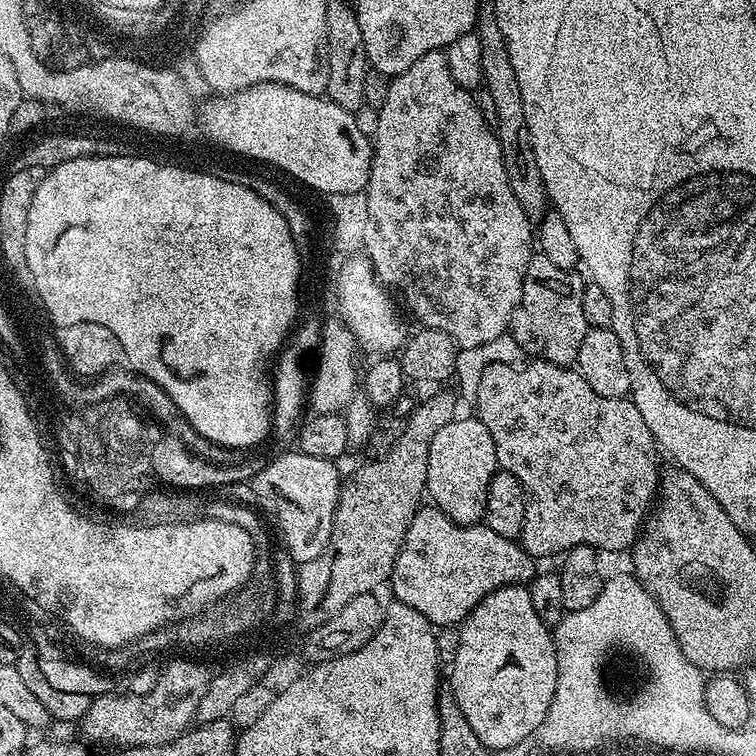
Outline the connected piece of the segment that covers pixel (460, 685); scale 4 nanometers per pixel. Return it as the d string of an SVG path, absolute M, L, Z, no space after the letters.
M511 584L505 588L499 588L490 593L486 598L482 598L482 602L478 602L478 606L474 606L474 610L466 617L464 623L459 625L460 640L456 644L456 657L450 661L452 668L452 685L450 685L451 694L457 700L458 706L461 707L462 714L466 716L466 720L470 722L470 727L477 734L478 738L485 744L489 750L498 748L509 748L518 742L522 742L522 738L526 738L540 721L540 717L544 715L545 710L549 709L550 697L554 690L554 680L557 677L558 662L556 661L556 641L553 633L544 625L542 618L538 618L538 614L534 611L534 602L530 602L530 594L527 587L519 584Z

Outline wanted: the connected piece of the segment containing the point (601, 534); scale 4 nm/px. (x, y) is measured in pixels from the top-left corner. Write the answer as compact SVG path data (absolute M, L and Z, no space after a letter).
M532 358L529 364L491 364L482 370L482 378L478 378L478 394L476 395L475 415L490 430L490 438L494 438L496 447L496 463L501 469L514 478L523 486L526 496L524 506L524 525L520 531L519 543L533 556L552 556L569 552L574 546L588 544L597 550L605 548L608 552L616 552L619 548L627 549L635 541L646 517L649 515L650 507L654 502L654 495L658 490L658 471L656 472L656 456L658 457L658 445L652 439L642 414L638 414L638 406L628 398L606 398L602 394L594 394L590 390L590 382L580 376L575 367L563 368L552 364L549 360Z

